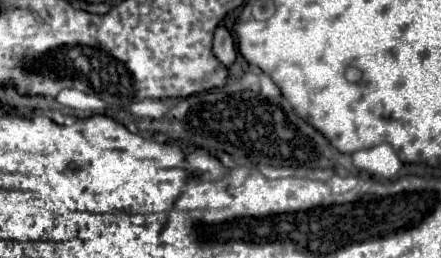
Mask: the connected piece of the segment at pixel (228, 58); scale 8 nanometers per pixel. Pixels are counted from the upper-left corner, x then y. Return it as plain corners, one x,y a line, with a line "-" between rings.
218,27
214,33
214,47
212,47
214,57
222,63
222,65
232,65
236,59
236,49
234,49
234,41
230,37
230,33
226,31
226,27

